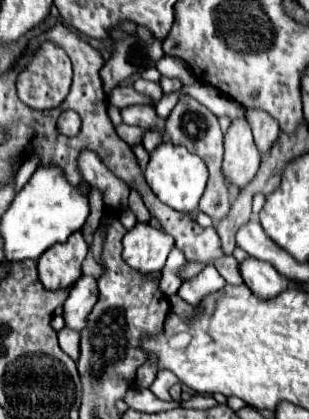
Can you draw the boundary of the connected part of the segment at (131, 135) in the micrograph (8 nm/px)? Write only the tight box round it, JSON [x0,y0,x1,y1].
[115,123,146,145]

